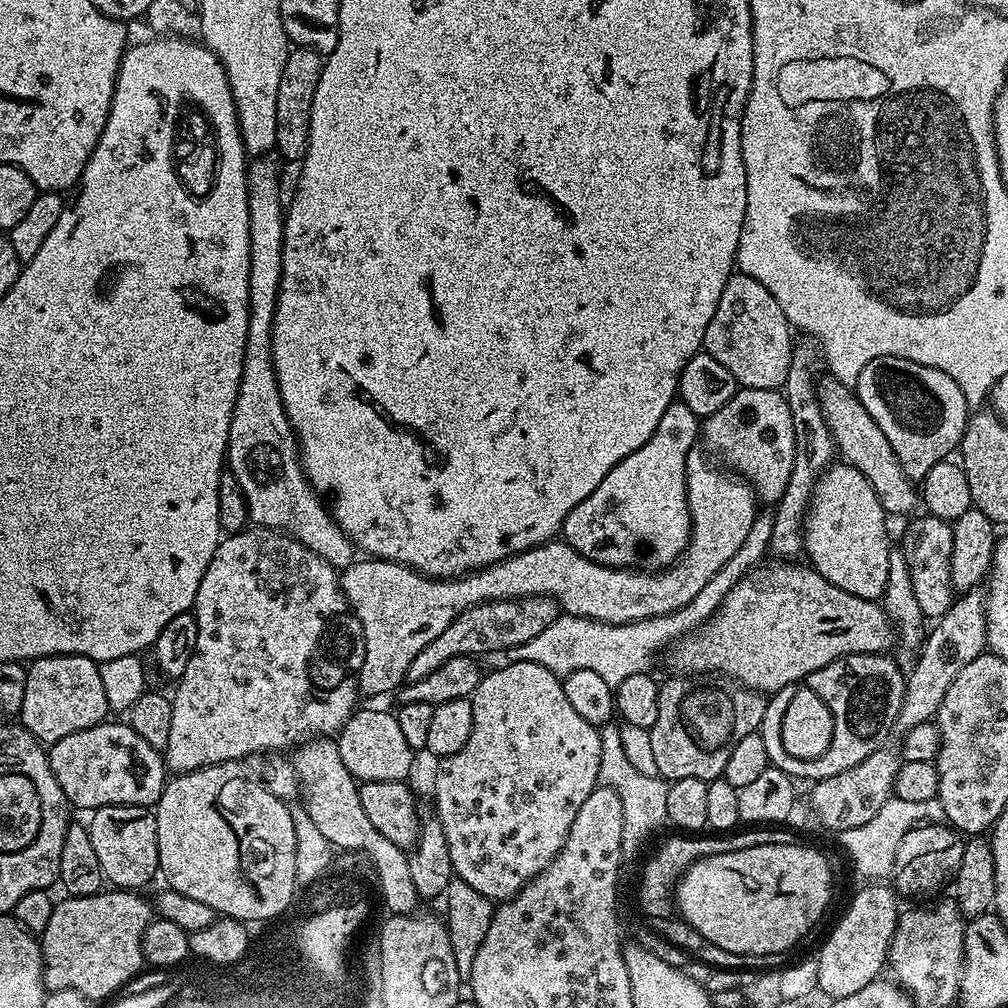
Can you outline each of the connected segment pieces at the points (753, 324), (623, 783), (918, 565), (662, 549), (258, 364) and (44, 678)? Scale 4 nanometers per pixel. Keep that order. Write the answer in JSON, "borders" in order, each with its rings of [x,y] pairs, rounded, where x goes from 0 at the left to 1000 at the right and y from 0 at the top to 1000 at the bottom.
{"borders":[[[[727,272],[720,288],[716,288],[716,296],[712,296],[712,308],[708,308],[704,323],[700,323],[697,348],[708,359],[716,359],[728,371],[731,382],[774,387],[784,367],[787,340],[787,326],[780,312],[776,312],[776,304],[768,300],[768,292],[748,276]]],[[[604,716],[596,719],[595,735],[597,736],[594,752],[593,776],[598,781],[611,784],[617,797],[617,845],[618,850],[631,848],[641,833],[662,814],[661,797],[664,777],[658,771],[636,768],[618,746],[615,718]]],[[[913,510],[909,517],[897,528],[895,547],[899,563],[903,564],[903,577],[907,581],[907,594],[922,616],[932,615],[938,605],[942,605],[946,594],[946,584],[942,571],[942,546],[944,545],[944,520],[932,516],[930,512]]],[[[668,399],[661,403],[653,419],[653,427],[629,450],[617,454],[613,462],[593,478],[593,486],[585,490],[560,515],[558,525],[559,539],[573,546],[590,560],[599,560],[602,563],[622,563],[624,565],[655,565],[666,561],[683,540],[683,531],[687,528],[687,515],[683,509],[681,494],[681,450],[691,443],[696,433],[696,417],[678,399]]],[[[270,167],[266,171],[266,190],[257,194],[254,188],[247,189],[248,204],[248,300],[246,301],[246,331],[242,362],[240,363],[240,379],[236,383],[236,395],[232,399],[230,418],[226,428],[225,463],[235,475],[243,498],[246,500],[246,514],[251,521],[259,524],[270,524],[273,528],[281,528],[291,532],[300,542],[312,546],[327,563],[334,565],[345,563],[351,559],[351,541],[345,529],[337,525],[337,519],[329,511],[326,501],[322,499],[316,488],[311,484],[306,472],[302,469],[302,461],[298,455],[298,441],[294,438],[294,428],[286,418],[286,412],[280,399],[280,391],[276,385],[276,371],[272,363],[272,347],[270,346],[270,324],[272,323],[276,288],[280,280],[280,244],[282,243],[283,199],[278,199],[278,171]]],[[[43,651],[41,655],[31,656],[27,660],[26,688],[22,692],[22,704],[18,714],[28,726],[35,730],[41,738],[56,738],[65,728],[73,728],[77,724],[85,724],[89,720],[100,717],[109,703],[105,696],[105,684],[101,681],[99,659],[84,651]]]]}

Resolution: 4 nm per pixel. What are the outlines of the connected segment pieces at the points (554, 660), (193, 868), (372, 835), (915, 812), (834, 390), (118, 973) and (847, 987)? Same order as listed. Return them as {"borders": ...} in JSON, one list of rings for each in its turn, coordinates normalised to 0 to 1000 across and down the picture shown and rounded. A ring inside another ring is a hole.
{"borders":[[[[758,507],[750,511],[748,522],[744,522],[740,535],[725,552],[724,558],[720,558],[720,562],[716,562],[716,565],[712,565],[712,569],[708,569],[708,573],[704,573],[704,577],[700,577],[700,581],[696,581],[696,585],[692,585],[692,589],[688,589],[688,593],[681,601],[665,609],[646,611],[624,619],[598,619],[577,611],[558,609],[533,632],[519,638],[518,641],[503,644],[500,649],[501,656],[532,657],[557,673],[573,664],[589,665],[589,669],[594,669],[609,685],[620,673],[625,673],[625,669],[643,667],[646,664],[647,654],[662,639],[670,640],[697,621],[713,606],[718,594],[724,589],[724,585],[728,585],[731,577],[739,569],[747,566],[757,557],[754,556],[757,552],[763,551],[762,543],[764,529],[768,526],[768,514],[765,507]]],[[[225,754],[219,758],[209,758],[191,766],[181,766],[172,769],[164,777],[159,795],[153,799],[155,807],[155,822],[157,823],[157,855],[158,864],[167,872],[166,880],[177,887],[185,887],[185,891],[192,891],[208,899],[219,910],[239,915],[270,915],[290,897],[290,888],[296,885],[293,873],[293,823],[289,814],[289,804],[283,795],[272,792],[268,784],[264,784],[246,769],[245,757],[236,754]]],[[[327,732],[307,735],[293,745],[290,755],[293,763],[296,764],[299,779],[302,781],[302,794],[306,808],[312,814],[312,819],[315,820],[326,838],[332,842],[335,840],[339,843],[355,845],[369,857],[384,906],[388,908],[406,908],[410,906],[412,904],[411,899],[416,896],[417,890],[414,884],[411,883],[411,875],[408,874],[405,848],[402,842],[395,840],[393,836],[380,830],[368,818],[367,812],[364,811],[363,804],[360,803],[358,798],[355,776],[344,764],[343,758],[339,756],[336,739]]],[[[886,792],[879,796],[879,800],[875,800],[875,804],[871,804],[871,808],[867,808],[867,812],[863,812],[863,815],[859,815],[859,819],[847,819],[843,823],[832,826],[831,833],[837,840],[838,847],[845,852],[851,868],[861,869],[857,871],[881,871],[886,868],[891,839],[895,831],[899,831],[903,822],[918,816],[919,811],[925,815],[937,813],[937,805],[932,793],[920,794],[916,798],[915,796],[895,796]]],[[[828,379],[818,380],[813,386],[813,402],[823,423],[825,437],[829,439],[829,448],[836,459],[841,460],[863,482],[867,482],[867,490],[871,498],[875,498],[878,509],[882,513],[897,512],[900,508],[908,509],[911,504],[911,484],[907,477],[895,466],[895,458],[891,458],[891,450],[887,450],[887,442],[883,442],[879,431],[871,427],[871,419],[859,411],[859,403],[849,393],[842,382]]],[[[100,883],[94,889],[67,889],[53,900],[50,915],[38,933],[44,945],[44,975],[51,983],[72,980],[89,994],[106,993],[138,966],[139,959],[145,956],[141,931],[147,916],[153,912],[152,898],[150,901],[139,888],[135,883]]],[[[861,875],[858,881],[853,881],[845,889],[841,902],[833,909],[833,914],[825,921],[825,926],[817,933],[813,945],[809,949],[812,954],[813,983],[818,984],[821,990],[830,992],[839,990],[839,986],[851,986],[855,978],[863,978],[878,963],[881,955],[881,943],[885,938],[885,932],[889,926],[891,916],[891,900],[889,893],[891,889],[884,880],[881,881],[877,875]]]]}

